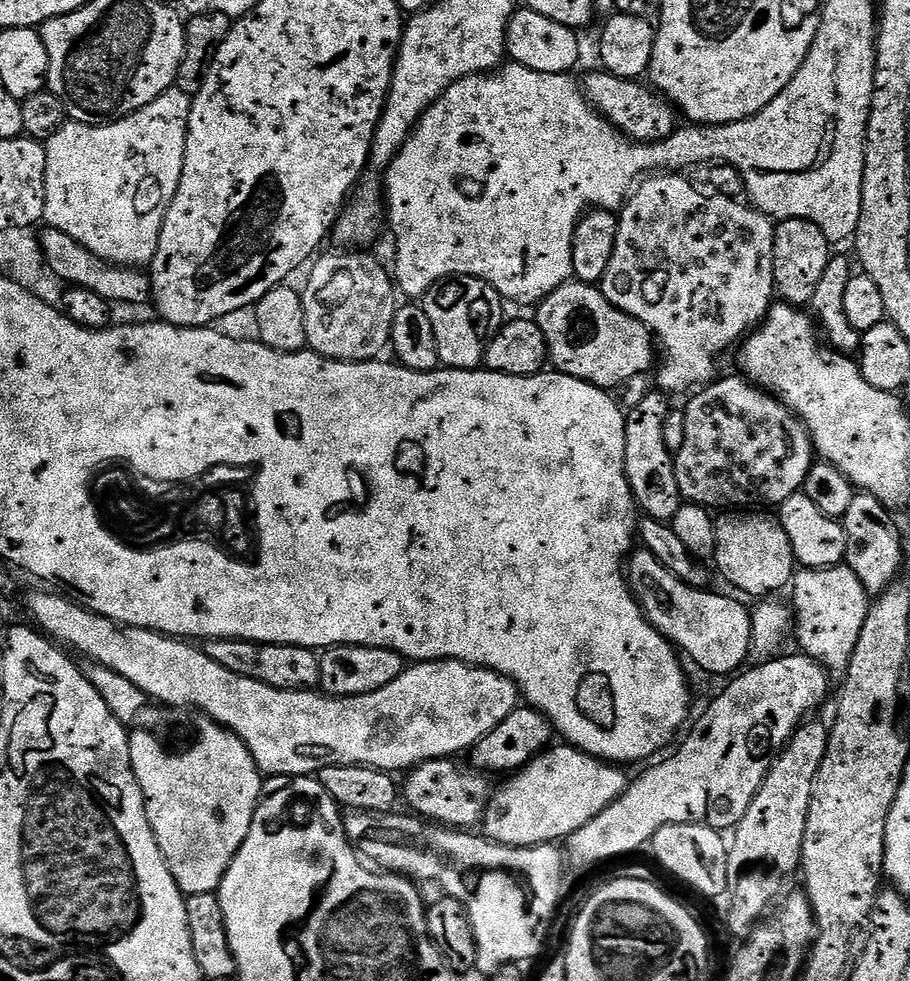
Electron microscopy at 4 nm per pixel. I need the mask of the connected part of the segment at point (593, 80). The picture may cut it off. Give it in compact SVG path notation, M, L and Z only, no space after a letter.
M597 70L582 80L582 87L592 107L612 123L621 134L629 136L631 140L637 142L664 140L678 127L677 109L659 92L640 80L623 80L603 70Z

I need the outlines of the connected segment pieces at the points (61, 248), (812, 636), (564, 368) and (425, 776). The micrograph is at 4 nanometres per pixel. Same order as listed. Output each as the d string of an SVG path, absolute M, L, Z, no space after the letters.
M45 227L39 233L39 240L49 273L56 280L68 286L94 290L103 300L116 306L149 303L152 295L152 281L147 271L139 268L119 268L117 264L107 265L94 254L90 254L86 246L74 242L70 234L62 234L62 230L57 228Z
M835 564L833 568L800 568L793 575L791 592L794 640L796 636L799 651L820 663L829 674L847 672L870 607L870 594L862 586L858 574L844 564Z
M563 284L541 300L535 312L534 319L544 335L551 367L582 382L590 382L605 390L616 390L619 384L643 372L651 373L656 356L658 360L651 330L638 322L638 318L630 318L630 314L612 305L597 285Z
M455 759L431 760L411 769L408 781L402 784L402 800L409 804L411 811L425 821L435 822L450 830L472 830L481 823L488 801L494 792L489 777L475 766L467 763L456 764Z

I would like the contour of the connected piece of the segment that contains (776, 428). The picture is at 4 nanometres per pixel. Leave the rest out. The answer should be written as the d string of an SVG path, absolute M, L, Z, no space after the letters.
M735 374L736 376L728 376L717 379L715 382L701 387L699 391L691 397L688 408L683 409L684 421L686 422L686 438L682 441L682 450L678 450L674 454L676 461L676 477L678 478L678 486L680 487L681 497L687 503L700 504L703 508L709 510L717 510L716 508L736 508L732 510L756 510L761 504L761 509L772 510L775 509L782 502L786 502L786 498L790 498L795 492L801 491L806 482L806 478L810 474L814 463L814 449L812 446L812 439L808 437L808 432L804 429L804 423L797 418L791 410L776 397L768 395L754 384L749 384L744 379L743 375Z

